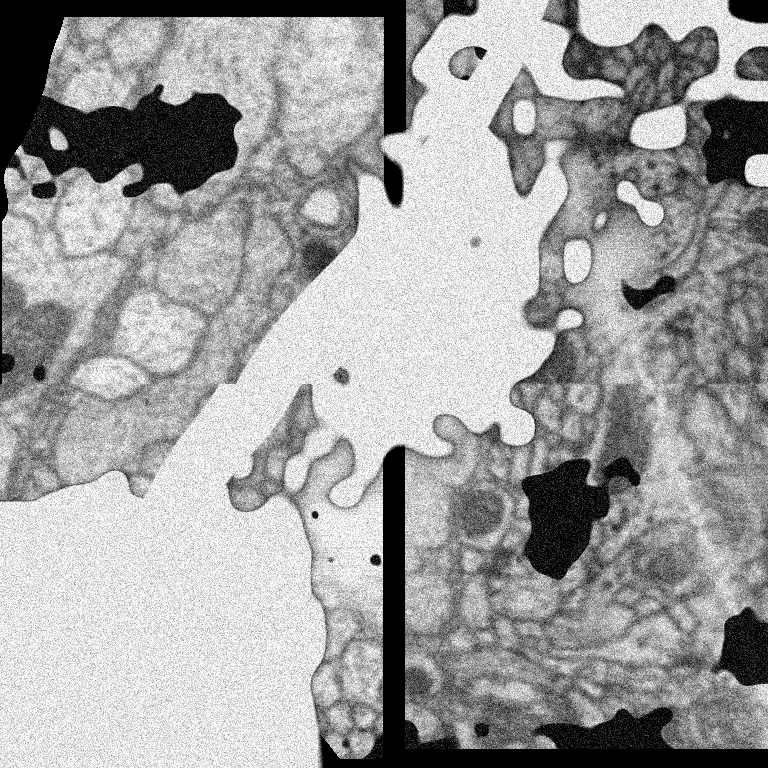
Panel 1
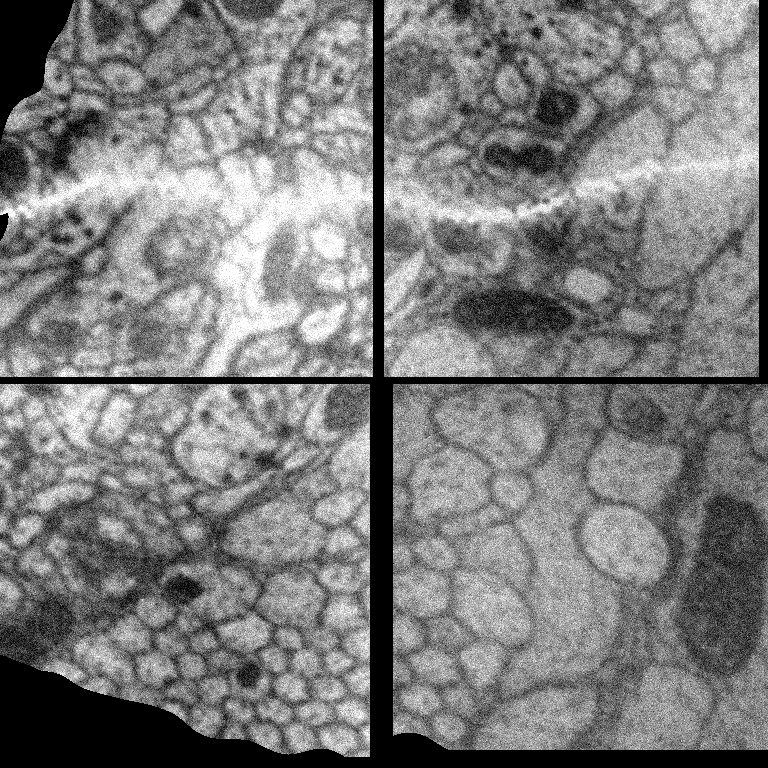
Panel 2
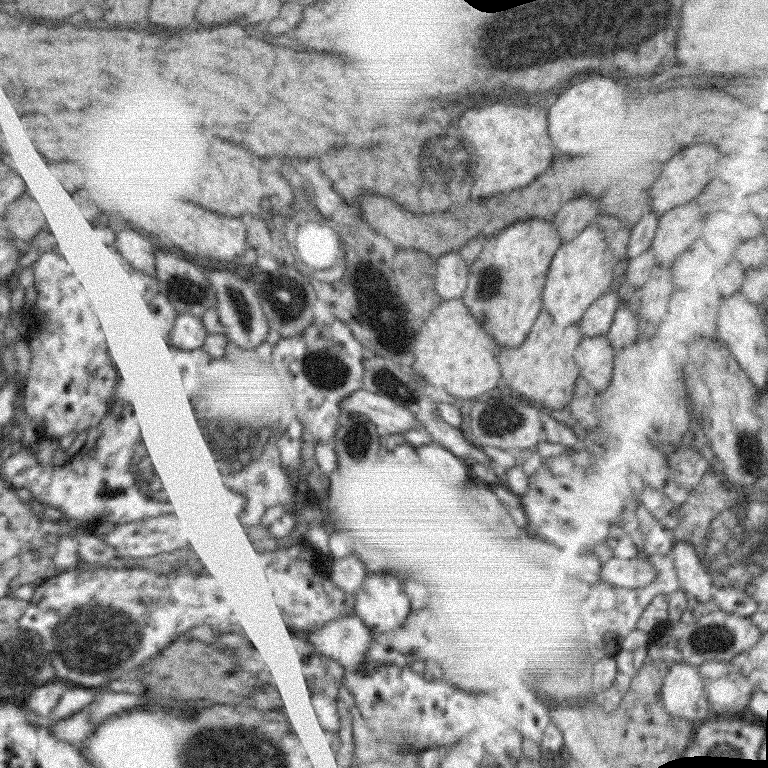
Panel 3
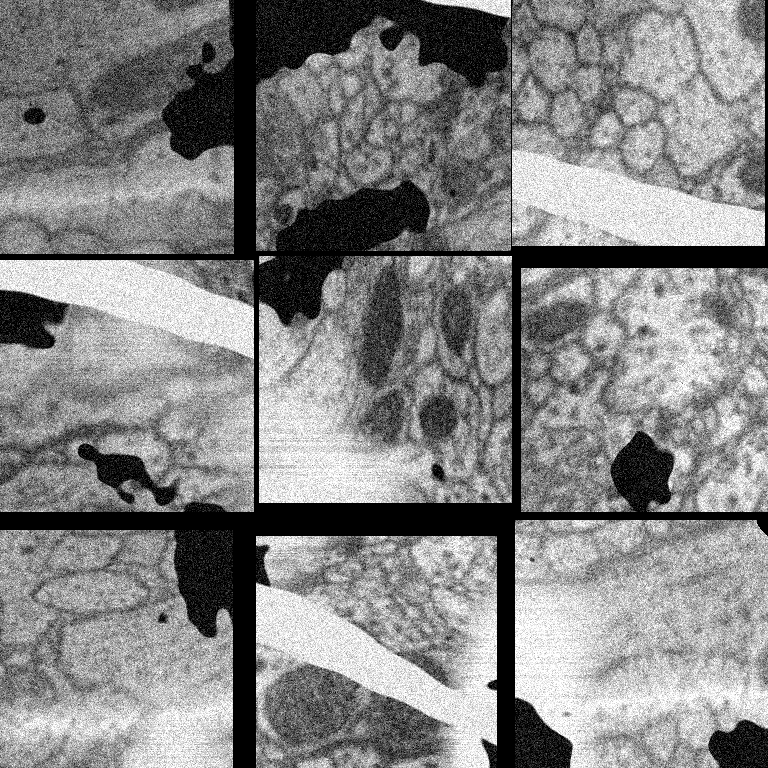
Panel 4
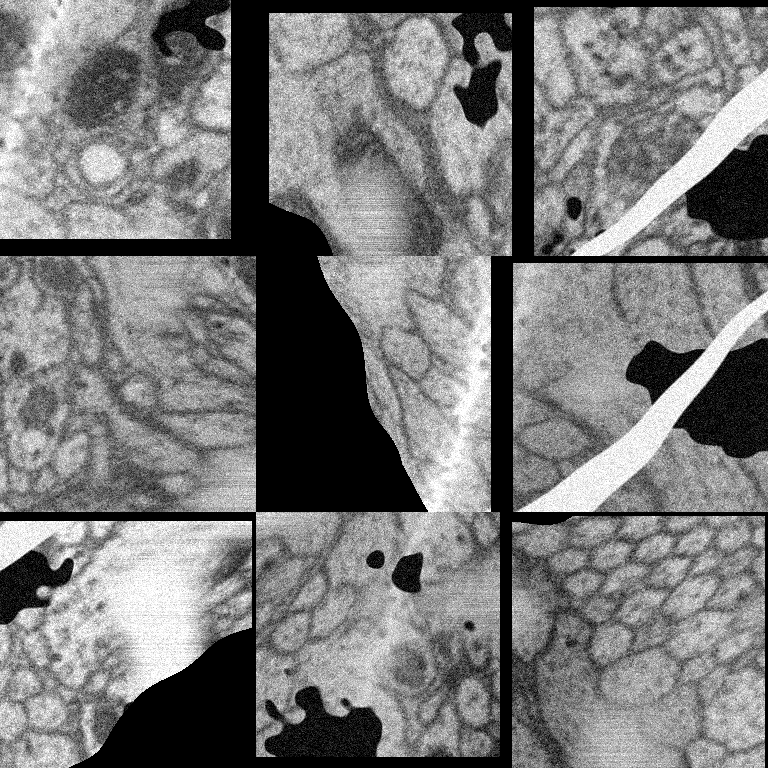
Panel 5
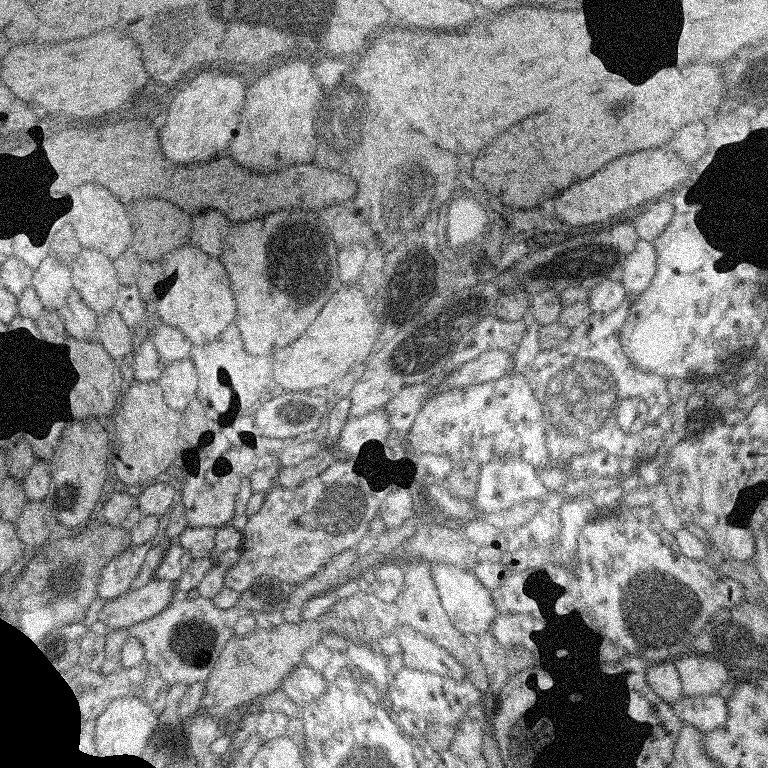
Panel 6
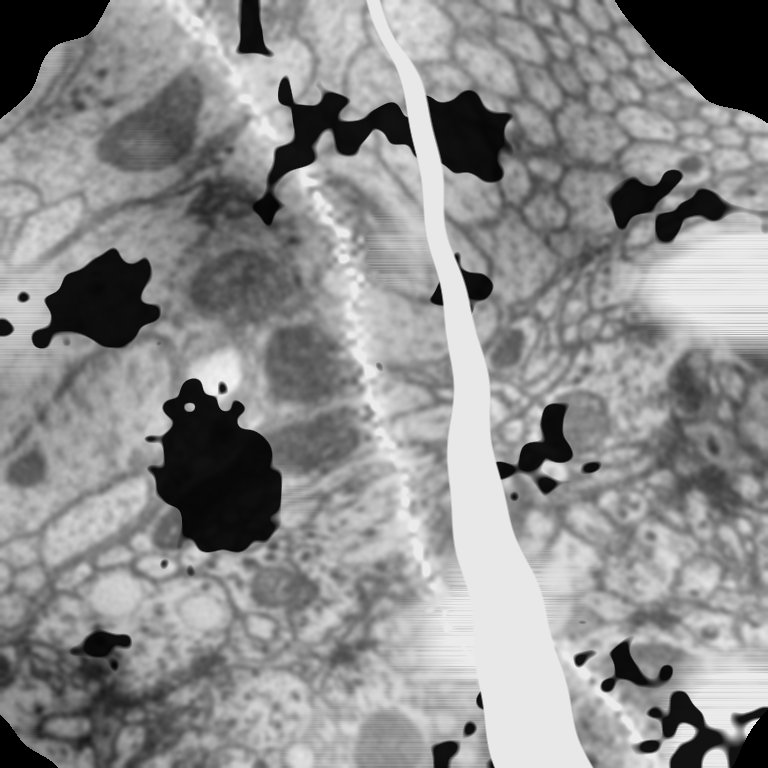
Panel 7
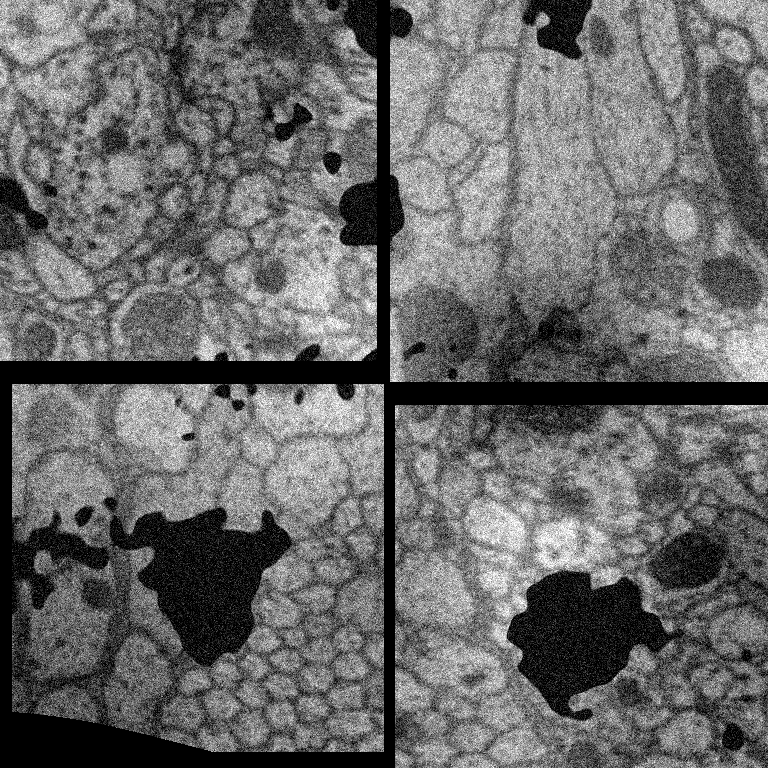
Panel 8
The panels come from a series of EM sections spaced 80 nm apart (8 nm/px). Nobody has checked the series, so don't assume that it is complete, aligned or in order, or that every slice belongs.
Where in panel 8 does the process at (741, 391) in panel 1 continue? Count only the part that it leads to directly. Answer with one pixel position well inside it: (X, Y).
(281, 148)

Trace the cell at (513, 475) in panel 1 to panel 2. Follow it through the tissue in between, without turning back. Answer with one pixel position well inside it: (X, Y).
(392, 291)

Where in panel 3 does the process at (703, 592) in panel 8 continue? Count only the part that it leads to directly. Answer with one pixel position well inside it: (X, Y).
(611, 614)

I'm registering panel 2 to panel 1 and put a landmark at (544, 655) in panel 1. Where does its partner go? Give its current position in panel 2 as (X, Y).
(127, 483)

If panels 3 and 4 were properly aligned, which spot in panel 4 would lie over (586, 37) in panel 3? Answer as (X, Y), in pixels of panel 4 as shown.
(171, 82)

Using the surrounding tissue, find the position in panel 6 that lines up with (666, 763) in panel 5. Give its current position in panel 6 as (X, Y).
(187, 189)

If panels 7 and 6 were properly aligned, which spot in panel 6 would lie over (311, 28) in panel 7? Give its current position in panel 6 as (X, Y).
(142, 148)

